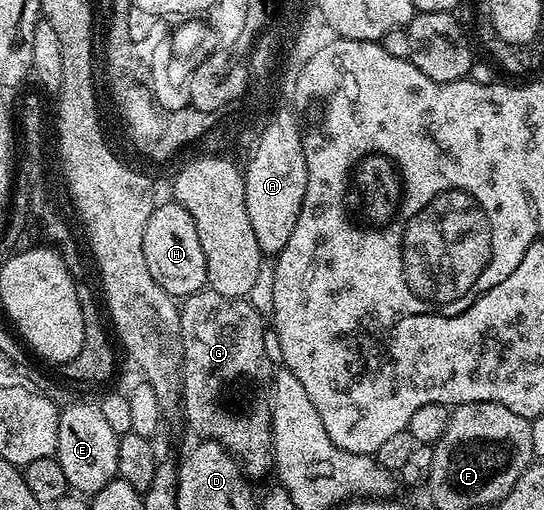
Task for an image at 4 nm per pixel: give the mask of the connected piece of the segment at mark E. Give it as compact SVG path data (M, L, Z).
M97 403L70 404L63 407L58 414L58 450L56 458L60 462L60 470L64 470L67 485L75 493L93 494L108 486L108 482L116 479L116 450L118 435L112 431L104 414L100 414Z

